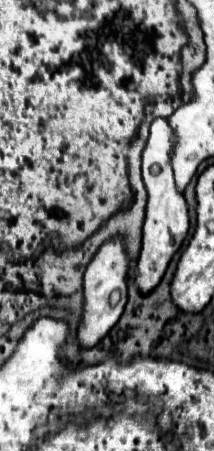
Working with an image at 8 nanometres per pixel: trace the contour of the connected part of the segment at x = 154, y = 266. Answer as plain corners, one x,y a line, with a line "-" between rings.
156,118
150,126
150,138
142,152
142,178
148,190
148,206
146,206
146,222
142,234
142,252
138,258
138,288
140,292
150,292
160,278
164,276
172,256
182,246
188,228
188,204
182,192
178,192
172,172
172,144
176,140
176,132
168,124
168,118

